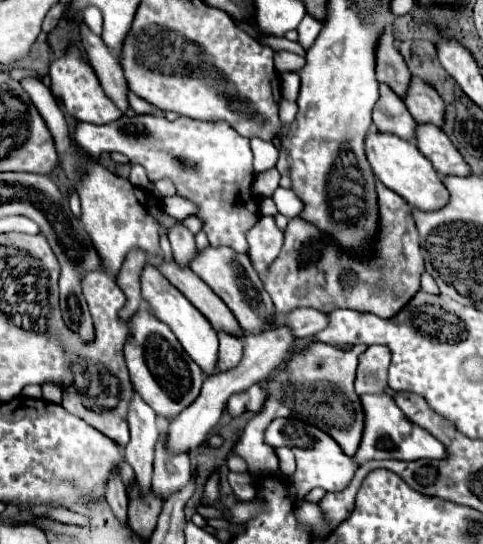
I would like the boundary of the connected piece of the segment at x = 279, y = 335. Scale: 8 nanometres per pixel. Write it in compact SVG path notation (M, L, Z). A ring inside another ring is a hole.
M286 327L270 329L270 331L264 331L258 335L248 335L244 339L242 363L238 363L238 367L234 367L234 371L224 371L224 373L216 373L216 375L206 377L198 399L190 407L186 407L186 411L182 411L176 419L170 421L168 451L178 453L178 451L200 447L206 441L208 431L218 423L228 397L234 393L246 391L248 387L268 379L274 373L274 369L278 369L286 361L286 357L292 353L292 345L294 345L294 335Z

